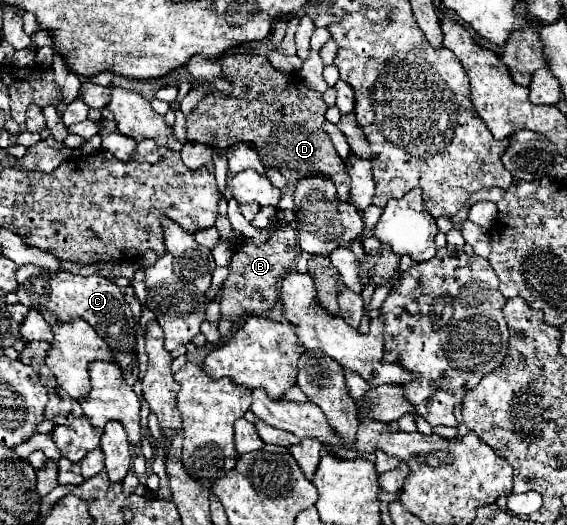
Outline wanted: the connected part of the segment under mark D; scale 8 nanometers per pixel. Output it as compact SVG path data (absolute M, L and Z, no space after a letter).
M224 54L222 70L232 80L234 92L214 94L214 90L208 90L186 116L186 140L212 146L212 150L246 142L258 150L266 168L282 172L290 182L312 174L326 174L336 184L338 198L348 200L350 178L344 160L322 130L322 122L326 120L322 94L292 78L292 74L274 70L262 54Z

